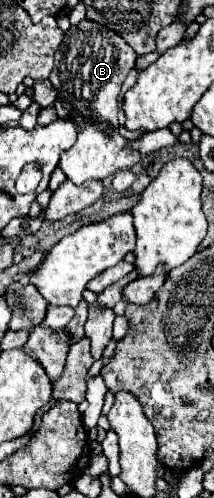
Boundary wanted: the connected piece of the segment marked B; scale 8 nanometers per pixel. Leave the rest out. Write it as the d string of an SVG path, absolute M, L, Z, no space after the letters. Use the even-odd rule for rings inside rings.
M83 18L77 26L71 26L63 36L61 48L57 48L49 80L57 90L57 100L79 128L75 144L61 154L59 166L77 186L87 180L105 180L107 176L131 168L141 160L139 150L133 150L129 140L117 132L119 90L127 74L133 70L135 60L137 54L117 32L87 18Z

